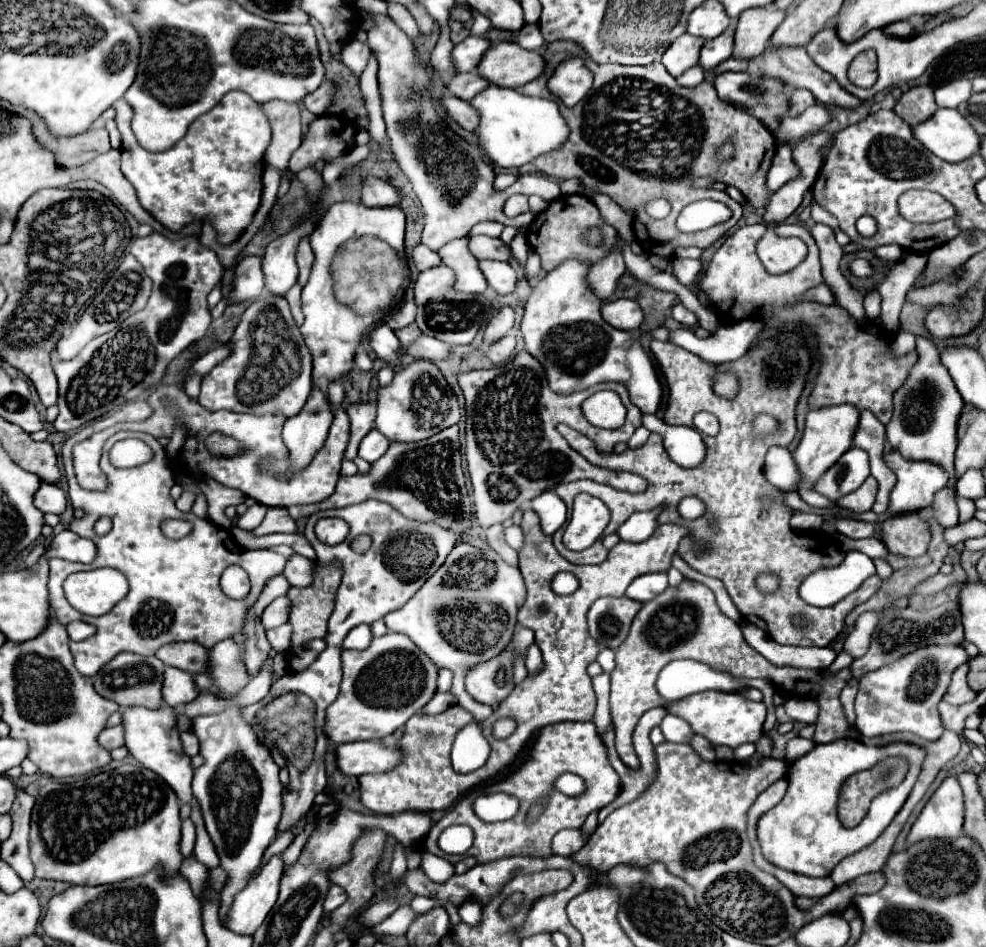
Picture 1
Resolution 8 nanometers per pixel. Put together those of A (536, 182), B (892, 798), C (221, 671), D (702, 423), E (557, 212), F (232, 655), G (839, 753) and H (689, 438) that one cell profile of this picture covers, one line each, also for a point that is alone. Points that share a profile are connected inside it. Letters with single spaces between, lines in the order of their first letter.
A
B G
C F
D
E
H

